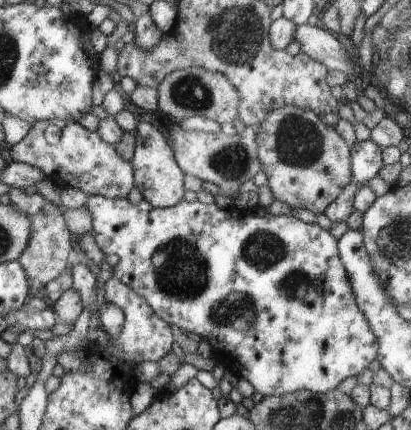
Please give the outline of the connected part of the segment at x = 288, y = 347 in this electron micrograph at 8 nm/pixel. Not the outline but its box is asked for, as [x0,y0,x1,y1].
[83,195,380,397]

